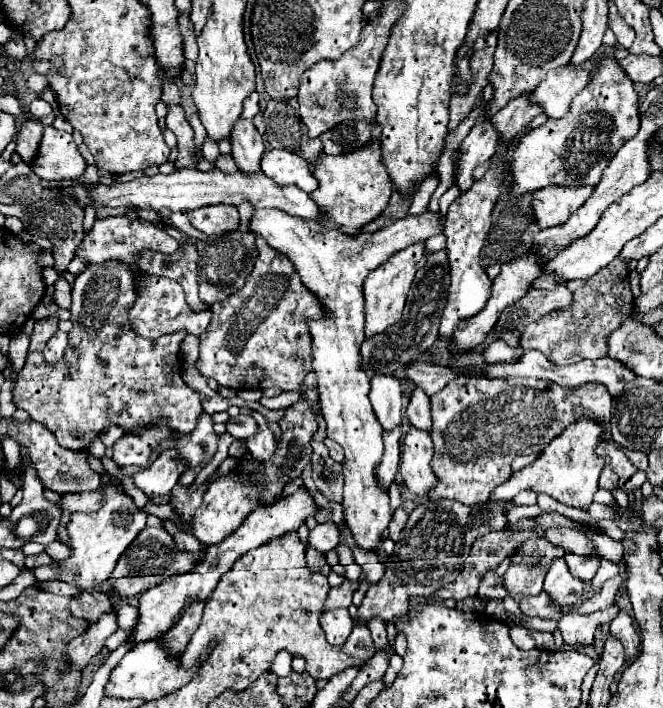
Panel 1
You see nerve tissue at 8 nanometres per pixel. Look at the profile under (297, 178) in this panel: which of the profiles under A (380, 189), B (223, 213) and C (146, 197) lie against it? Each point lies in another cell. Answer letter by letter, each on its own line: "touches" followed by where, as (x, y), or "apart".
A: touches (315, 179)
B: apart
C: touches (285, 184)

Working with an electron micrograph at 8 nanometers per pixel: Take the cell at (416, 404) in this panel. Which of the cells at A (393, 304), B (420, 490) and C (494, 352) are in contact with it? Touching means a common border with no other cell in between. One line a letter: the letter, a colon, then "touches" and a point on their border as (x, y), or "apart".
A: apart
B: touches (420, 429)
C: apart

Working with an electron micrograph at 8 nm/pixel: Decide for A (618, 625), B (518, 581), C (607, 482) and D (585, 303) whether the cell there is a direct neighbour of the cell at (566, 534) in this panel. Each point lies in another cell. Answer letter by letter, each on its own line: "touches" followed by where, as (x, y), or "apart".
A: apart
B: touches (554, 544)
C: apart
D: apart

